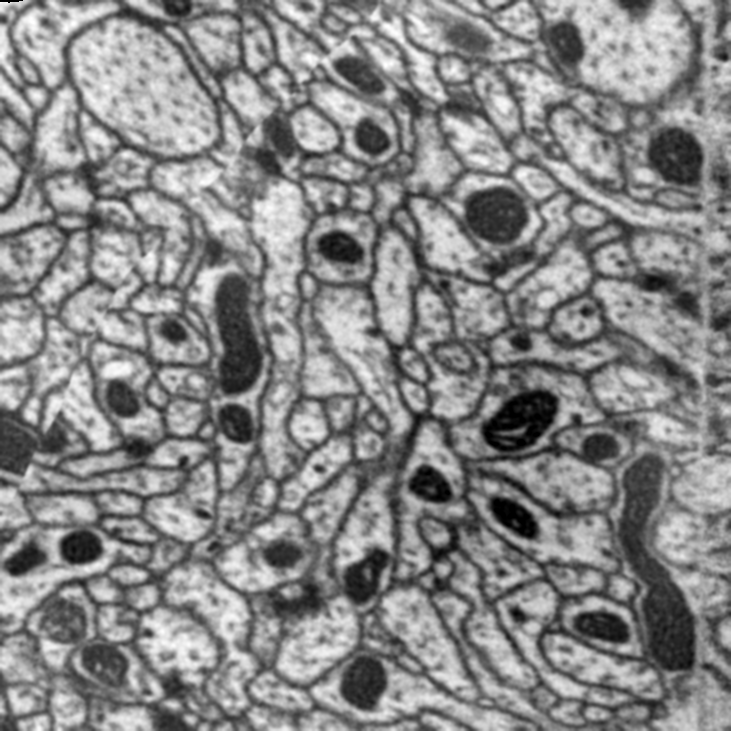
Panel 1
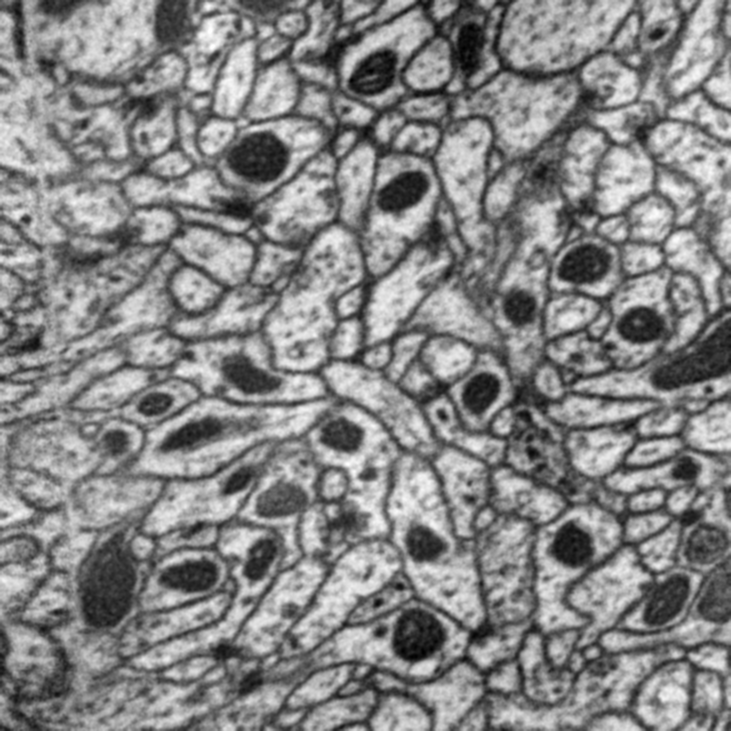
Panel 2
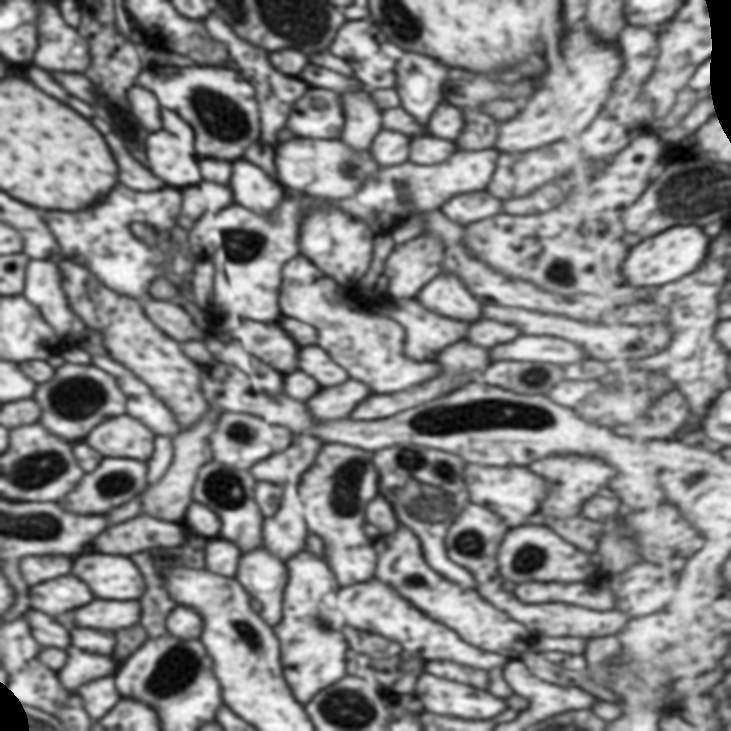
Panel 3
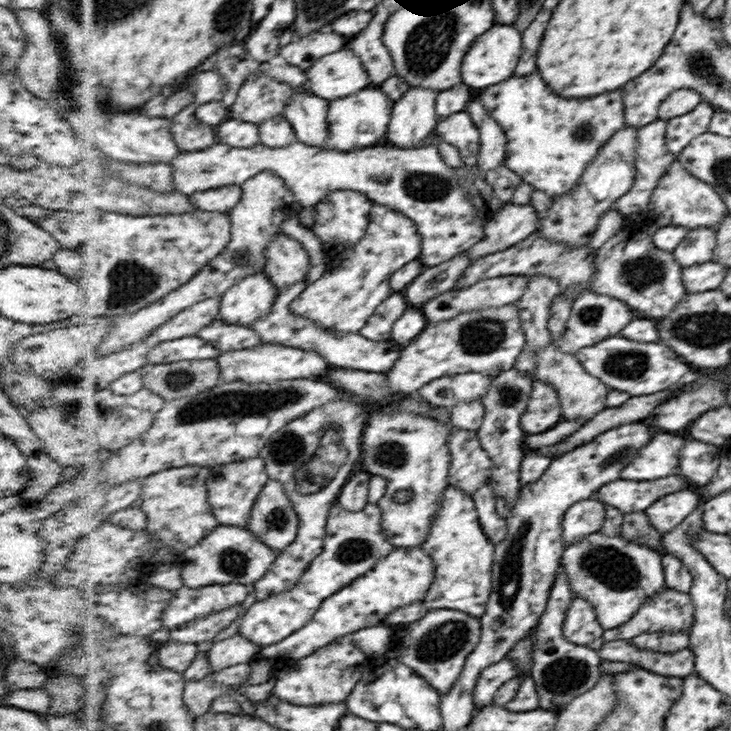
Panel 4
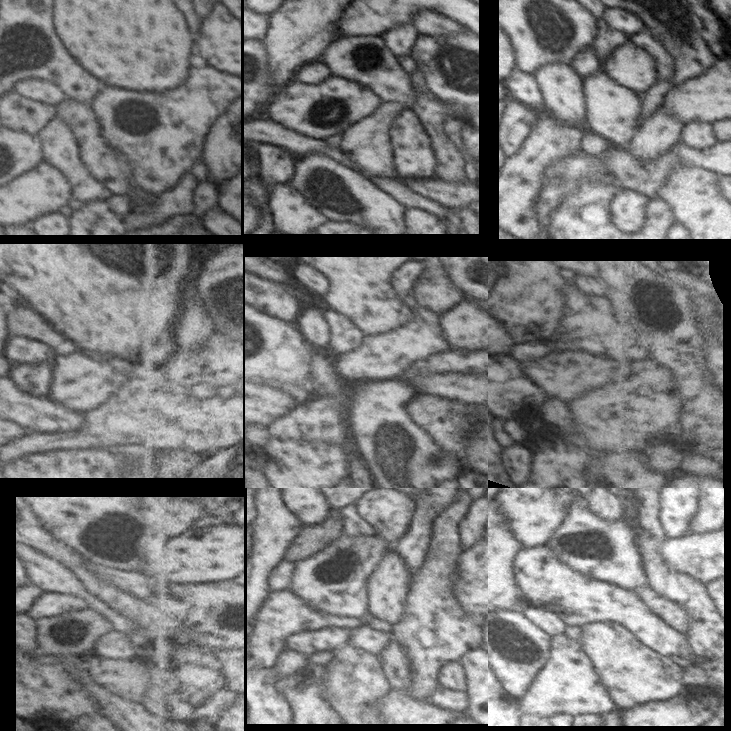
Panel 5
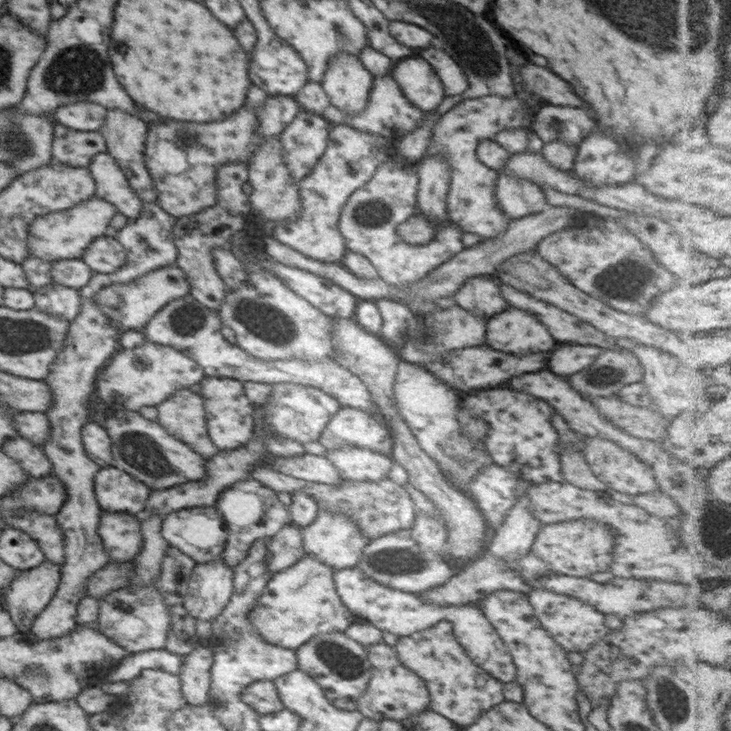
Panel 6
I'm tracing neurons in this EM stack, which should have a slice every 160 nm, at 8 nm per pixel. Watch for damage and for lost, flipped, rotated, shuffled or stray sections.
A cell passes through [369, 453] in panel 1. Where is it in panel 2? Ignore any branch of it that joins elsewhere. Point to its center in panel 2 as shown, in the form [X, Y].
[407, 346]

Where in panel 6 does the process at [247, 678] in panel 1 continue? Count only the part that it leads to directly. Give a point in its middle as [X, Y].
[138, 618]

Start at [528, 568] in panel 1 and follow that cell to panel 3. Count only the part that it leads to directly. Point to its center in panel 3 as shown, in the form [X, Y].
[427, 489]

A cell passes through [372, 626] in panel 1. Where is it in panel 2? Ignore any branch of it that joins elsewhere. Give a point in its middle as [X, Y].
[399, 592]

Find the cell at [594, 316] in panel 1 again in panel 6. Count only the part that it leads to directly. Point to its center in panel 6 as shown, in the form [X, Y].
[513, 331]

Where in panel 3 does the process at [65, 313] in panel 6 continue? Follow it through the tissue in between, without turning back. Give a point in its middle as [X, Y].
[25, 411]

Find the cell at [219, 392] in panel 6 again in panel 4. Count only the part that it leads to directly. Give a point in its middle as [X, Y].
[542, 412]

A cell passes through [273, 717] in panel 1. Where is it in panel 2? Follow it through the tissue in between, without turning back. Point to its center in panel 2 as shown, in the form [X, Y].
[504, 679]

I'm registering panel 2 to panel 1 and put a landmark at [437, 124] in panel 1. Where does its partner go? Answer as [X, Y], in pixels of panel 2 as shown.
[304, 70]

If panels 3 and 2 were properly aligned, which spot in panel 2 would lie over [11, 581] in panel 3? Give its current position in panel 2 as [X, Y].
[711, 422]

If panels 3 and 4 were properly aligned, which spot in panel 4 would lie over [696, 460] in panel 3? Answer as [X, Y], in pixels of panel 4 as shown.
[38, 495]

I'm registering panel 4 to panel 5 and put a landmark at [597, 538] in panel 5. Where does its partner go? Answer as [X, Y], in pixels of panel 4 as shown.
[360, 545]

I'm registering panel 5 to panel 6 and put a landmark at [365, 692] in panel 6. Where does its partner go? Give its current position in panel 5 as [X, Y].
[537, 678]

